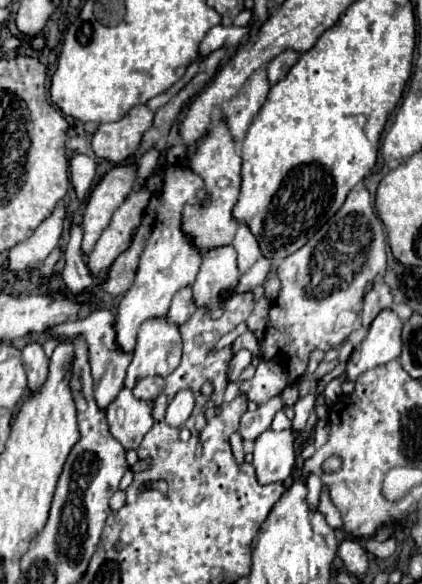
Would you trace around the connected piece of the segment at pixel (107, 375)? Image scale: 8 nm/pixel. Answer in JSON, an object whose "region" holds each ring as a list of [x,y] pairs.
{"region":[[[94,310],[84,320],[68,320],[68,322],[56,324],[54,328],[48,330],[48,336],[60,336],[60,338],[72,338],[72,336],[78,336],[78,334],[82,334],[84,340],[88,342],[90,366],[92,366],[92,378],[94,378],[94,398],[96,398],[96,404],[100,406],[100,410],[104,410],[104,408],[108,408],[108,404],[112,404],[112,400],[122,390],[124,378],[126,378],[128,360],[132,360],[132,354],[116,352],[114,314],[110,310]]]}

